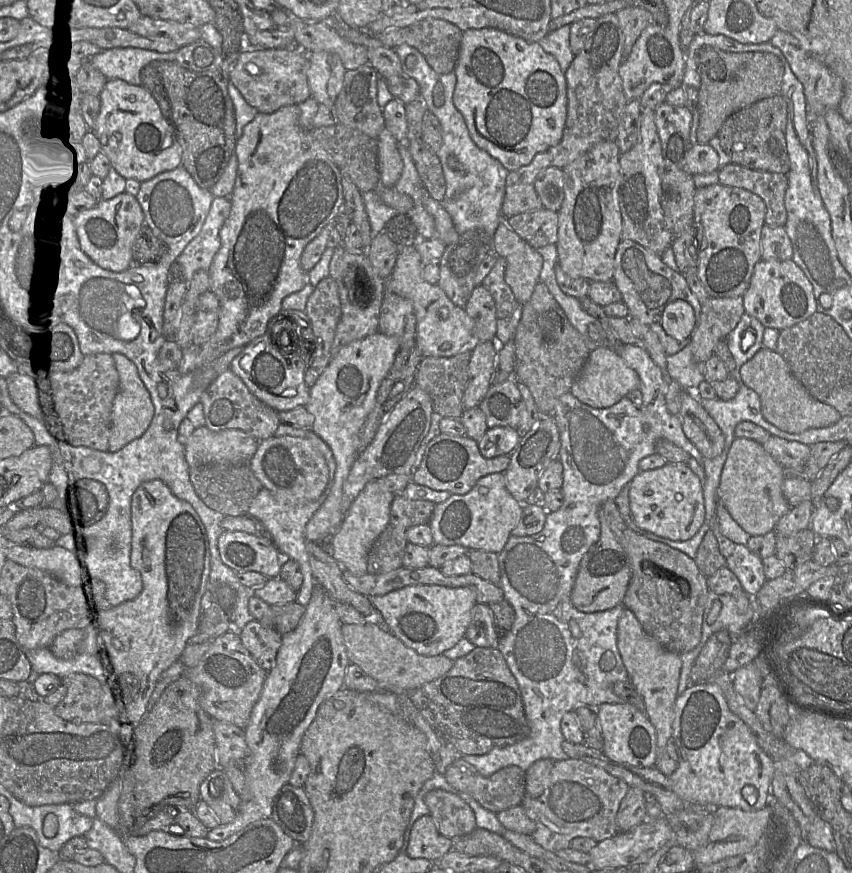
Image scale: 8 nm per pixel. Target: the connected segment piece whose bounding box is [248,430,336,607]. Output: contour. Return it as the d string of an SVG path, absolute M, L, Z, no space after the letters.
M312 430L308 431L308 435L306 438L309 439L316 447L316 449L323 455L328 467L329 483L322 495L316 501L303 506L285 506L279 504L272 496L272 494L267 489L263 488L253 499L248 510L248 516L252 517L259 523L264 534L268 535L271 538L275 546L282 553L283 557L285 559L295 560L299 564L301 572L303 574L303 584L301 588L297 591L296 602L304 607L309 604L312 597L313 589L315 587L315 579L313 577L311 565L309 563L308 554L306 551L305 529L311 517L328 497L332 488L336 471L336 462L329 446Z

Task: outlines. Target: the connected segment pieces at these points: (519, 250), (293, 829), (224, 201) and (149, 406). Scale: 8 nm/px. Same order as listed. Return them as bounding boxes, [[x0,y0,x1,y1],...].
[[491,220,543,305],[271,784,314,845],[177,197,231,281],[109,353,154,452]]

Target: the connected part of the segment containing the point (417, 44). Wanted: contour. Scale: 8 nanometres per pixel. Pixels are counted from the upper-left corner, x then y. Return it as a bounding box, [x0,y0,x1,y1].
[376,18,463,74]

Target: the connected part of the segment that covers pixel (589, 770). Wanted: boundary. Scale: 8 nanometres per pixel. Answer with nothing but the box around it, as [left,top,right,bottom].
[520,758,629,853]

